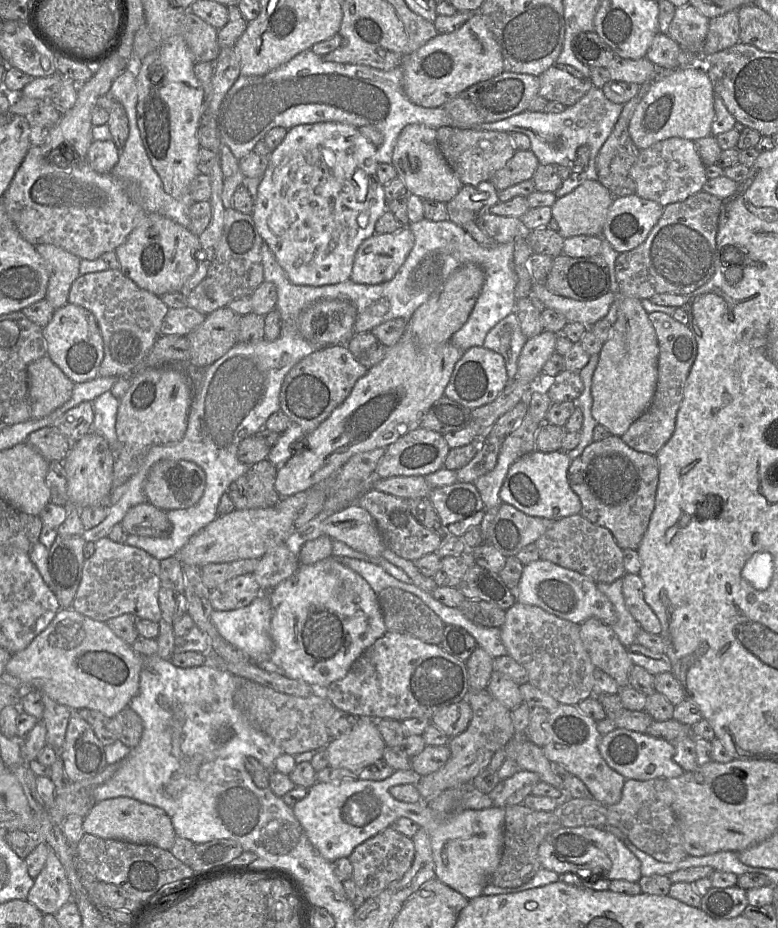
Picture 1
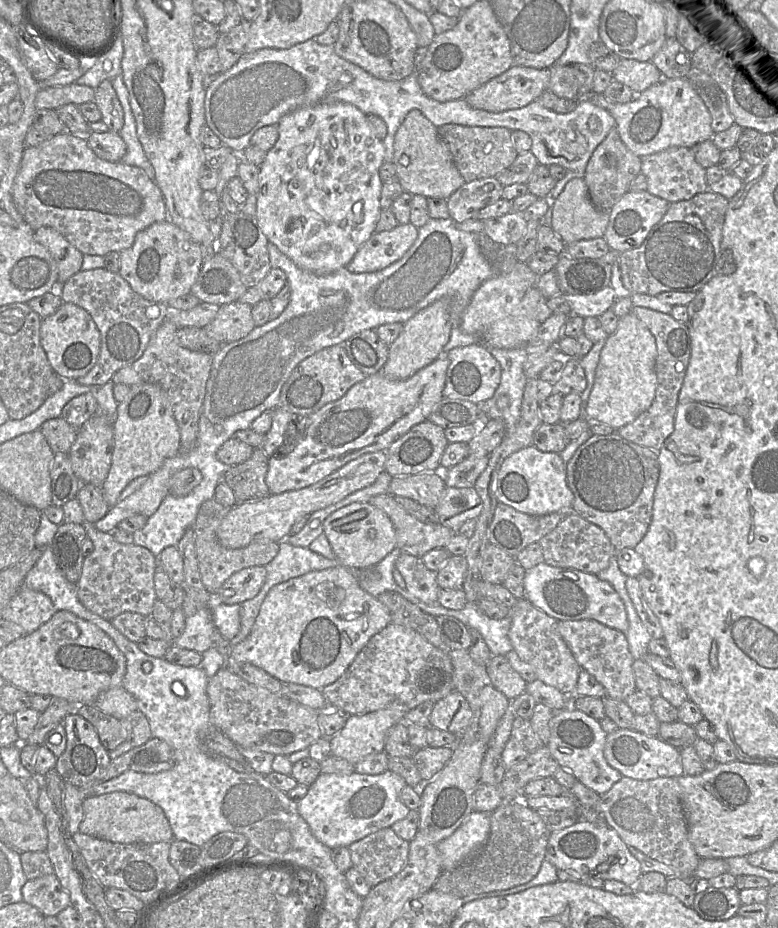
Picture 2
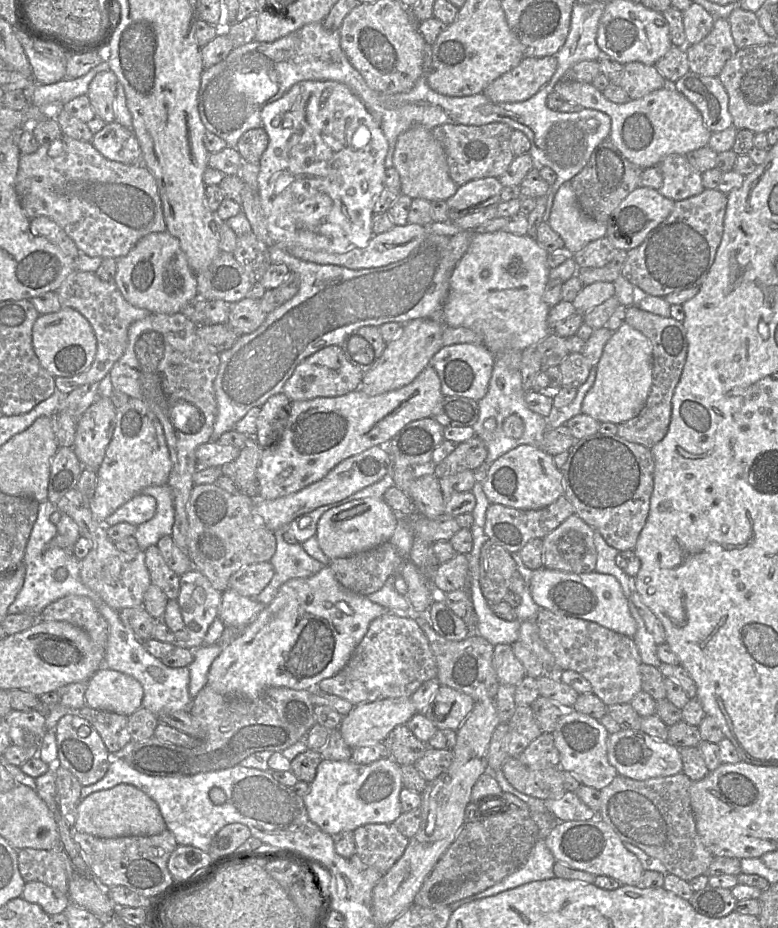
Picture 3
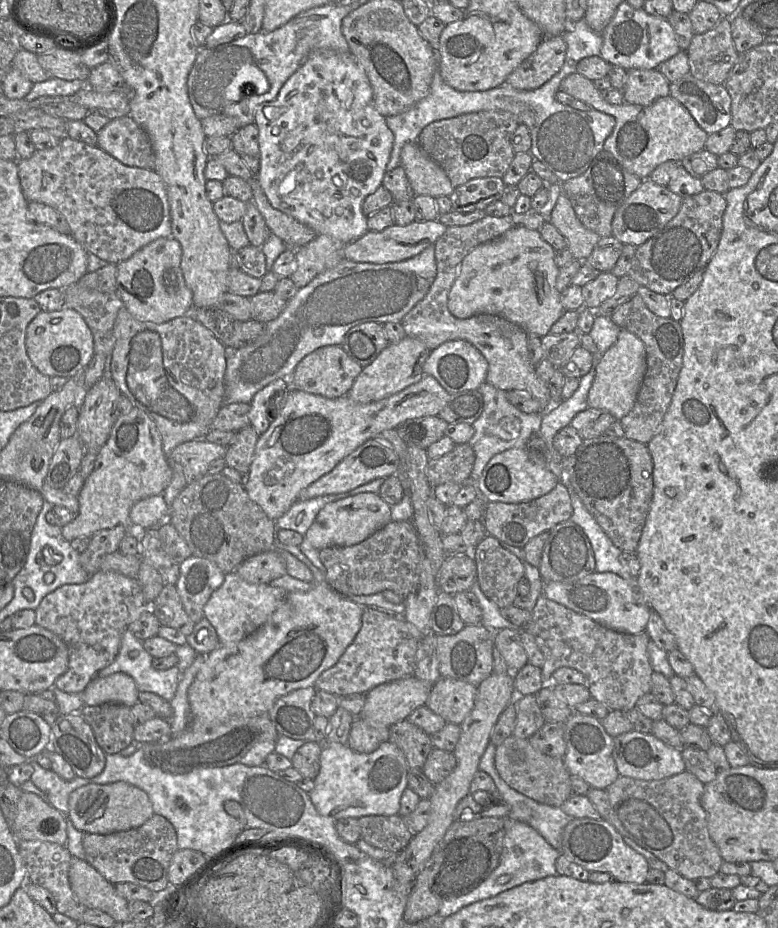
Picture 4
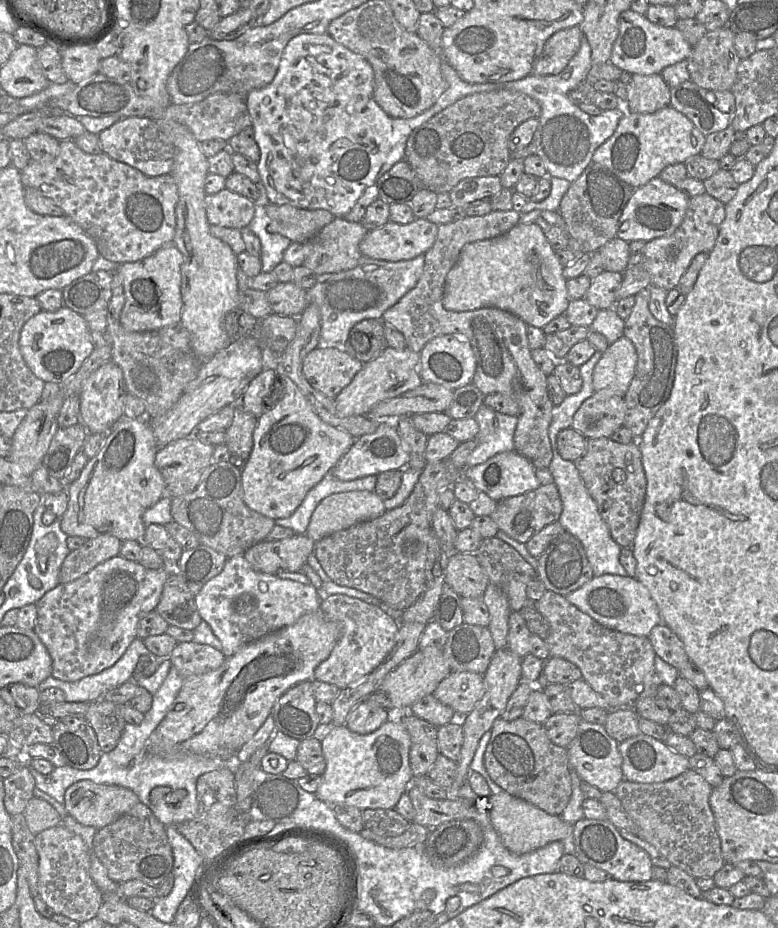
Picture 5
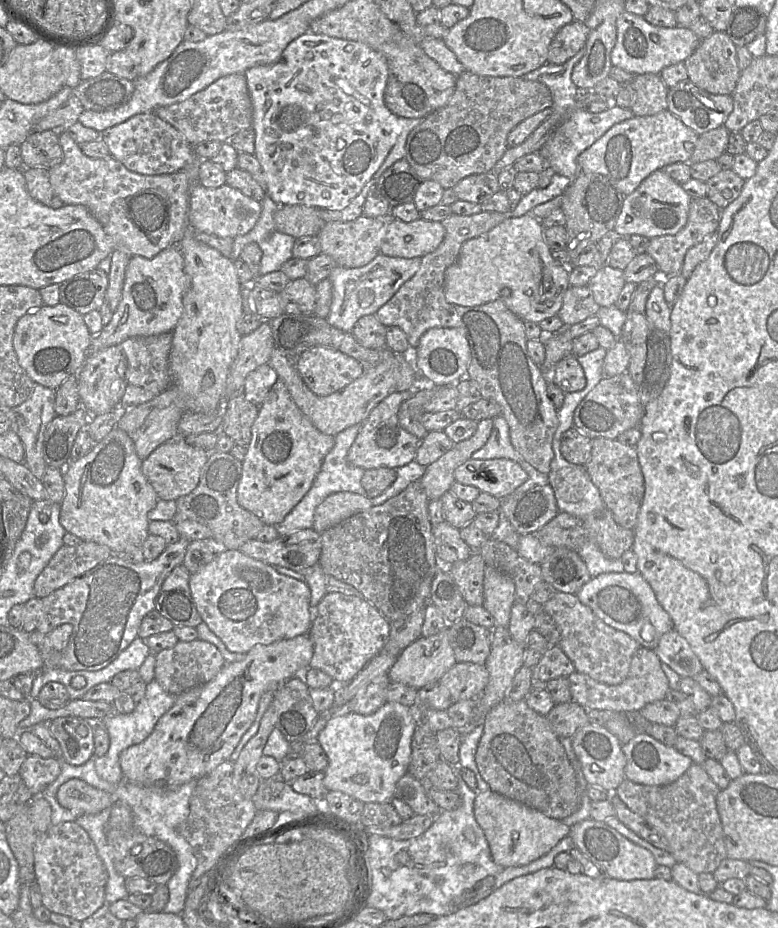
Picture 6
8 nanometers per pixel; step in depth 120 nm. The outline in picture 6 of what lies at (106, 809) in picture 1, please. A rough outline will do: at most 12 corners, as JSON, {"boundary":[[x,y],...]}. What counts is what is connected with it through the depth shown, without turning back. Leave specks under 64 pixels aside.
{"boundary":[[78,778],[64,782],[54,798],[79,814],[113,804],[109,793]]}

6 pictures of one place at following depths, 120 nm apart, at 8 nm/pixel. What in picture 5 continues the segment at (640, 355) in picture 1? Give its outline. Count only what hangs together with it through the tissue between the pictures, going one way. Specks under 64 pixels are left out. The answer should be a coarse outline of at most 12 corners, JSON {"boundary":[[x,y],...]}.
{"boundary":[[620,337],[593,371],[595,392],[625,396],[637,352]]}

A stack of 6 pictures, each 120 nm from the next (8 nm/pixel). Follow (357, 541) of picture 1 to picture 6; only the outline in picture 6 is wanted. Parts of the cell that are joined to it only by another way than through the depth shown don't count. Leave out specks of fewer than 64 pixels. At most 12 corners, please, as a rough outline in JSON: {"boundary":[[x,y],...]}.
{"boundary":[[351,492],[326,497],[315,509],[313,530],[322,533],[372,507]]}

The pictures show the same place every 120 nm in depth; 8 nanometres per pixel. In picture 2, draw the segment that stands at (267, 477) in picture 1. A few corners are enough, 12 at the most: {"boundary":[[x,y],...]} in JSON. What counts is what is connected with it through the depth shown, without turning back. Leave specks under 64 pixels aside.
{"boundary":[[262,448],[231,466],[223,480],[238,503],[271,493]]}

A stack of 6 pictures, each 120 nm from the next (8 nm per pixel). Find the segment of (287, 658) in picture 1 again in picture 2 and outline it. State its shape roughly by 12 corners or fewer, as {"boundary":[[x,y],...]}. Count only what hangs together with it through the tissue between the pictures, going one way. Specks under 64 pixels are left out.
{"boundary":[[344,566],[269,590],[235,661],[336,681],[388,608]]}

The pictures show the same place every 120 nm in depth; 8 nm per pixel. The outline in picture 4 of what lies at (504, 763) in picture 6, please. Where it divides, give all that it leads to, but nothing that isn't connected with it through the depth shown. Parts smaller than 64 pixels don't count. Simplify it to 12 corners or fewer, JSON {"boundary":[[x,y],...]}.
{"boundary":[[509,736],[495,768],[512,789],[560,807],[572,794],[564,758]]}

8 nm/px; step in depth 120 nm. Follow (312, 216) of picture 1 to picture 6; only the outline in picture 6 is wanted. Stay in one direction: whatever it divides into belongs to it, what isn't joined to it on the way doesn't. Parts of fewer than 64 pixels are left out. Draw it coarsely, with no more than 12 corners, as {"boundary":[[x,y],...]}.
{"boundary":[[306,32],[244,74],[278,206],[341,210],[400,135],[385,57]]}

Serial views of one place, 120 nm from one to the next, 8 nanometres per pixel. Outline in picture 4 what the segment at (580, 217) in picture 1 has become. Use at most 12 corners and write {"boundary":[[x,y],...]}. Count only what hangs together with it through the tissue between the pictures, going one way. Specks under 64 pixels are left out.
{"boundary":[[562,191],[549,222],[574,259],[585,261],[601,238],[578,219]]}

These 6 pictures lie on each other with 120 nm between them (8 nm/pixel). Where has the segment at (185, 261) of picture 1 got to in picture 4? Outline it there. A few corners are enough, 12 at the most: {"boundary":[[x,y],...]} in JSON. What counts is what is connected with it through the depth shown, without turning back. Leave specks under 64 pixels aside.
{"boundary":[[161,237],[116,265],[134,318],[189,314],[180,243]]}

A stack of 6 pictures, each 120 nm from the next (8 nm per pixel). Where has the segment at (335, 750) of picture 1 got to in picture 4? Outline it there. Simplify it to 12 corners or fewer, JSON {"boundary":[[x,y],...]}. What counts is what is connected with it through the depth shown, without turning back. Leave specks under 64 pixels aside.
{"boundary":[[414,675],[365,694],[358,717],[390,727],[426,704],[434,684]]}

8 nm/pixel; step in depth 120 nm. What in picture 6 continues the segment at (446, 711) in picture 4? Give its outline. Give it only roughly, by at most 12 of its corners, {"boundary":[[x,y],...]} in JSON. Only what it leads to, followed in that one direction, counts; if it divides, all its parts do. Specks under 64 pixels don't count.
{"boundary":[[458,662],[439,682],[453,703],[478,699],[485,665]]}

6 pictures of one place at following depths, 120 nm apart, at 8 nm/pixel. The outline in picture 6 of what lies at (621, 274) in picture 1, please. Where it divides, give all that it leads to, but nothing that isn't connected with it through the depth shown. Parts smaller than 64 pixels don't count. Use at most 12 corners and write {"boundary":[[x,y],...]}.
{"boundary":[[692,198],[678,233],[650,239],[661,278],[681,273],[687,250],[717,231],[721,212]]}

